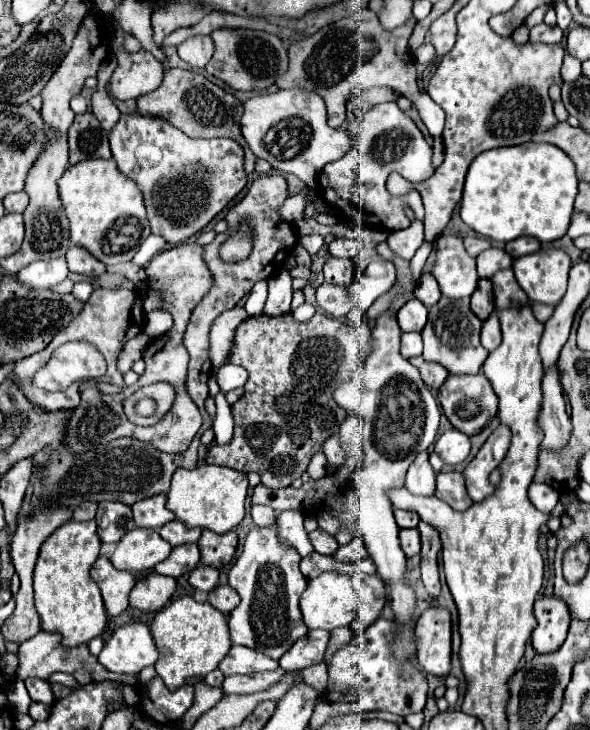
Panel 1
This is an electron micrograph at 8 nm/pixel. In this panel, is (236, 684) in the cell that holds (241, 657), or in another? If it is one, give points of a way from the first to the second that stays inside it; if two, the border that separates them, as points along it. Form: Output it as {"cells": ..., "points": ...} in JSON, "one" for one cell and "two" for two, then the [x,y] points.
{"cells":"two","points":[[225,676],[273,671],[274,669],[277,669],[279,666]]}

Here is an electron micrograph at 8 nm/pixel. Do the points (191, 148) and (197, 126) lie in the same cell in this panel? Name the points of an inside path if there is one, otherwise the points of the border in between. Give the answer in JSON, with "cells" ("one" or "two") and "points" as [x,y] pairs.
{"cells":"two","points":[[159,117],[165,117],[172,125],[175,125],[180,131],[183,131],[191,138],[228,138],[235,141]]}

